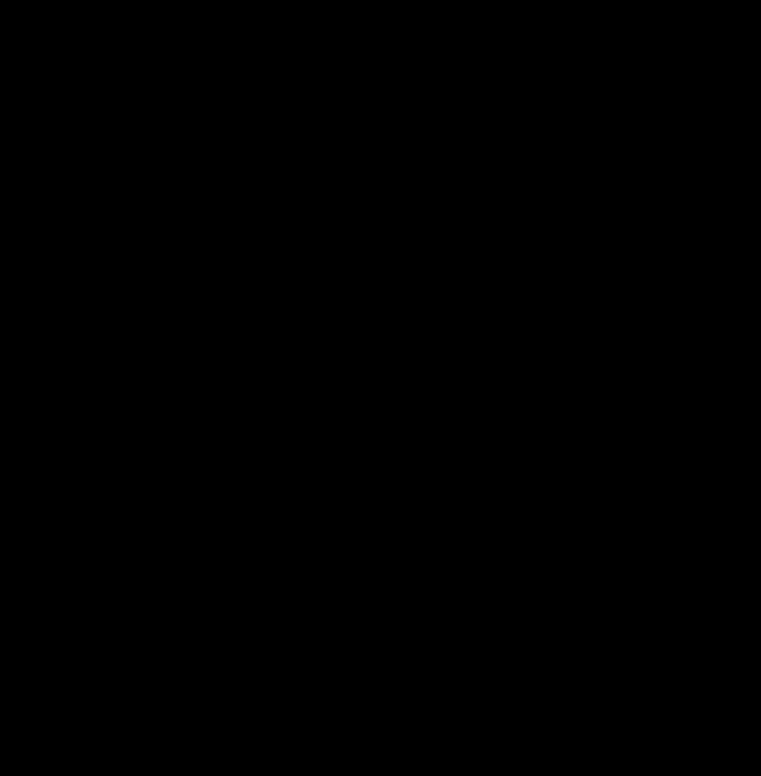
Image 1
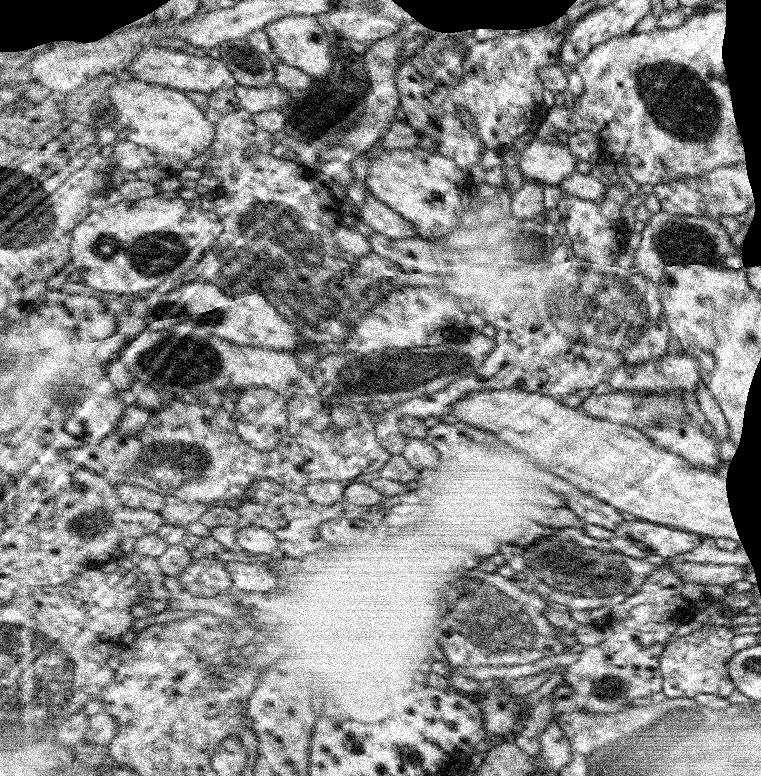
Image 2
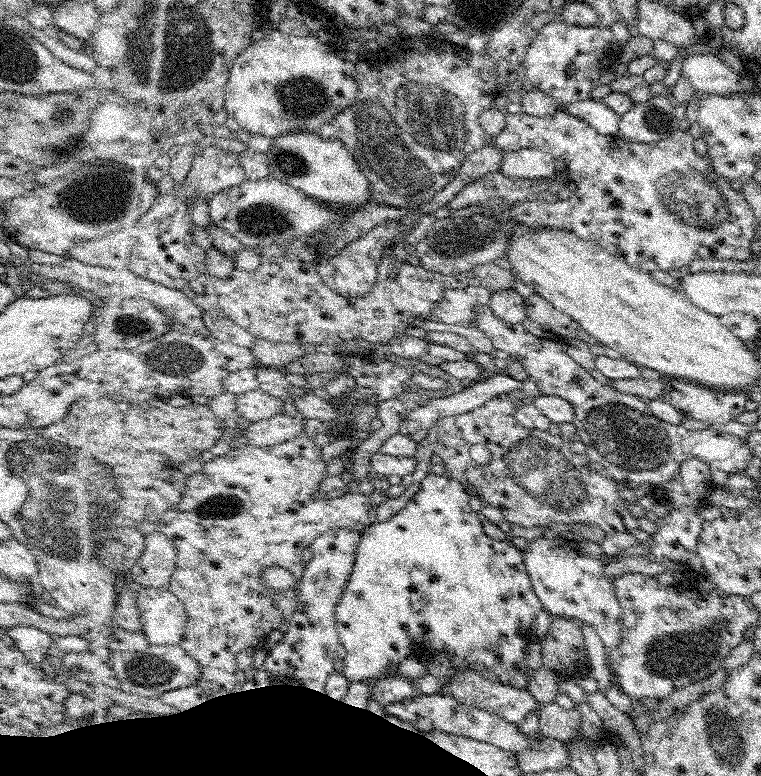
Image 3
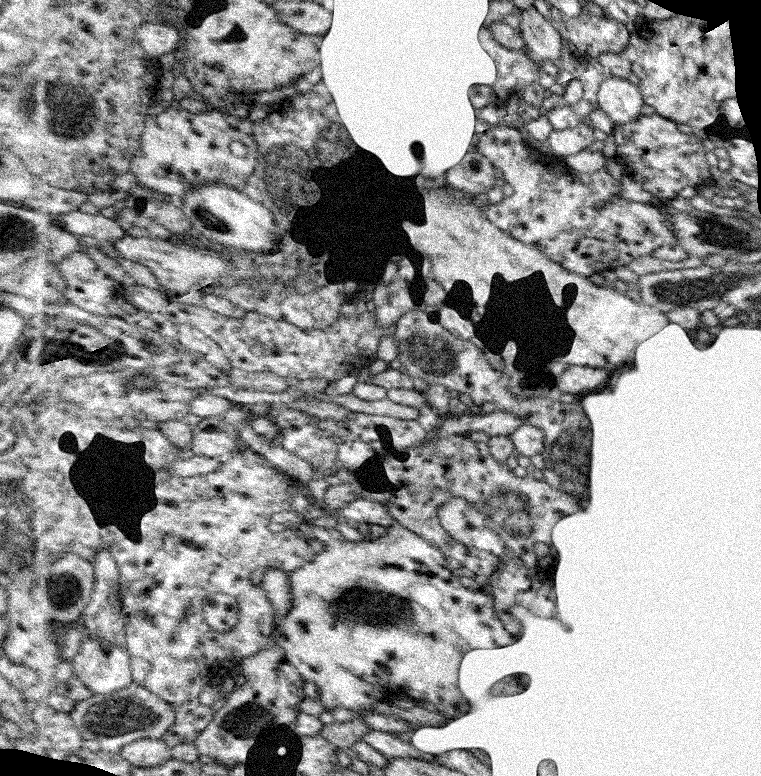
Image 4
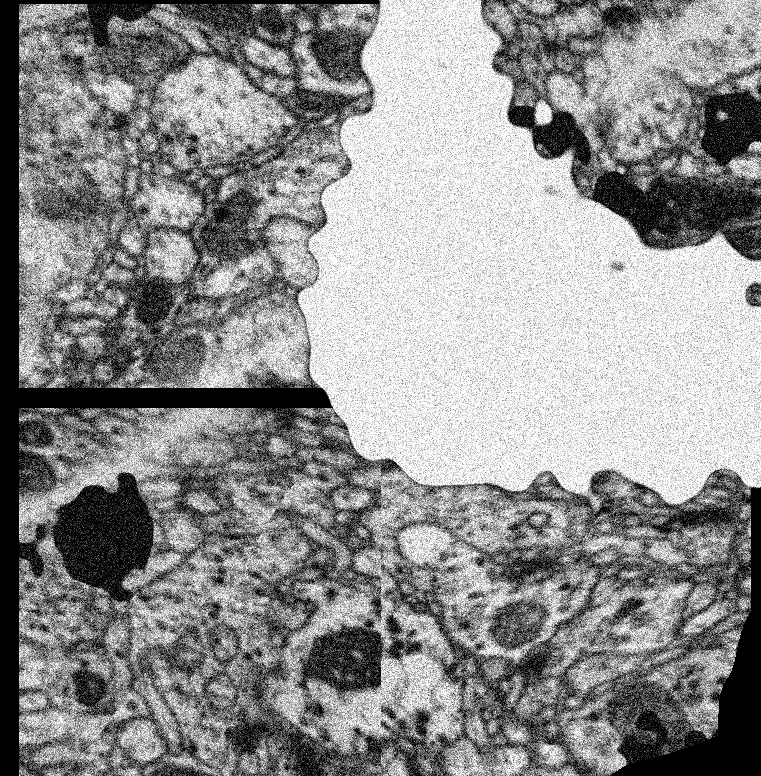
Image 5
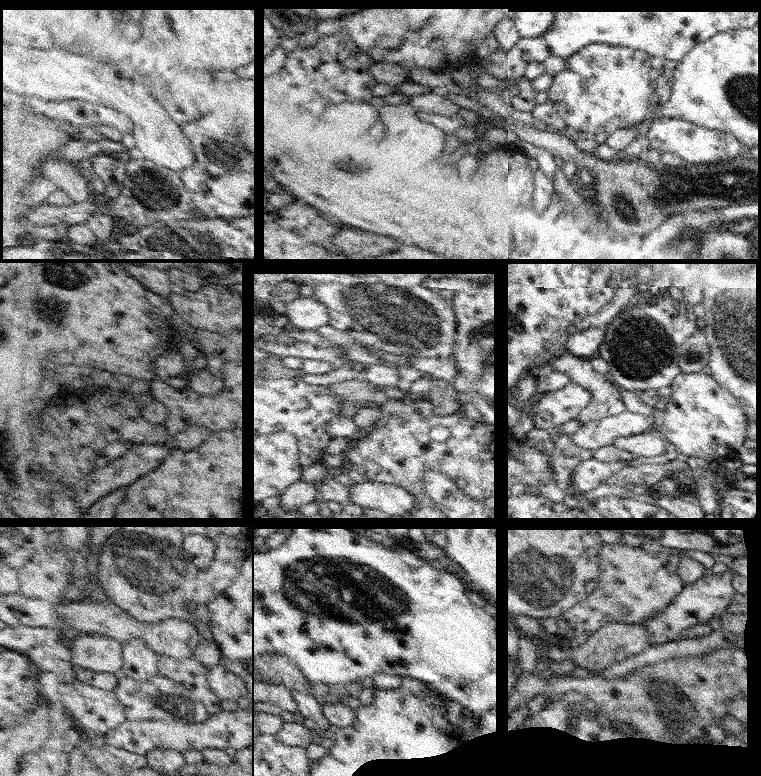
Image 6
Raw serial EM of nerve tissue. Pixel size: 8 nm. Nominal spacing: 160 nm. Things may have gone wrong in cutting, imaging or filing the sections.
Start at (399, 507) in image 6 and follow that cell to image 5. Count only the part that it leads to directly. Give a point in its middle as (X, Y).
(369, 561)

